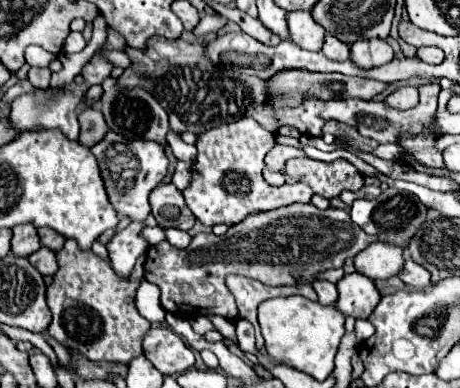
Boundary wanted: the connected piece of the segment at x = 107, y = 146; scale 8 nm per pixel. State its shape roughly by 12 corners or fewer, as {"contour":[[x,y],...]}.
{"contour":[[109,131],[91,153],[119,217],[143,221],[163,145]]}

